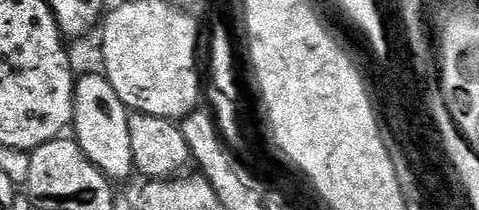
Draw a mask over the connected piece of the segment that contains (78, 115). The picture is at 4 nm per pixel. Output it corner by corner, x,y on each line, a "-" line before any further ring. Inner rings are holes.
104,73
85,74
76,79
73,88
72,133
83,148
83,152
105,173
110,180
134,177
133,157
131,156
131,132
129,131
130,111
119,100
115,88
111,88

